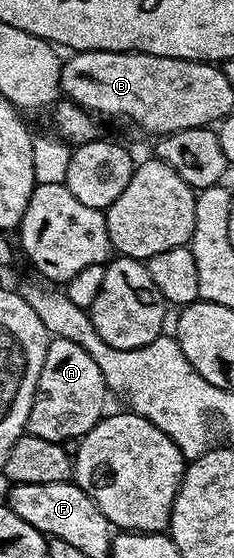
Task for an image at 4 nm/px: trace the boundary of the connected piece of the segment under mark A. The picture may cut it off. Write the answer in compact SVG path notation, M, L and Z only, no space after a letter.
M52 338L39 374L33 403L27 418L27 431L33 437L64 444L67 438L82 439L104 418L103 402L109 399L107 382L97 369L97 361L73 341Z

